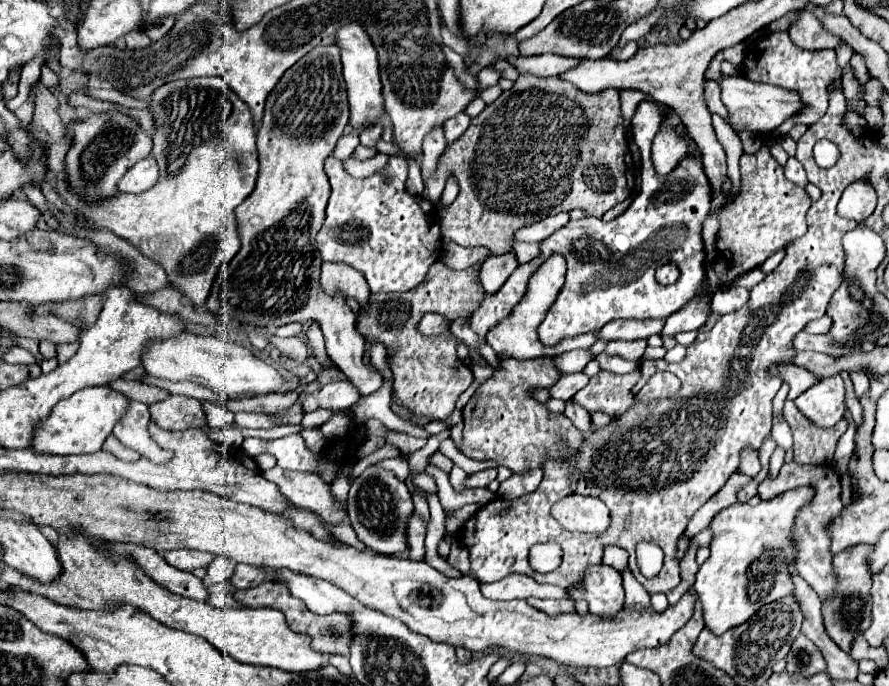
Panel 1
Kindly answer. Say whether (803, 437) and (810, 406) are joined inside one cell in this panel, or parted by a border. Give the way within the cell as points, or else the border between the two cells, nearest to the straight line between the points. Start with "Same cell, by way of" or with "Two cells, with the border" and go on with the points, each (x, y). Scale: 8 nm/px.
Two cells, with the border (793, 400), (798, 409), (818, 427), (834, 427), (841, 419), (845, 418)

